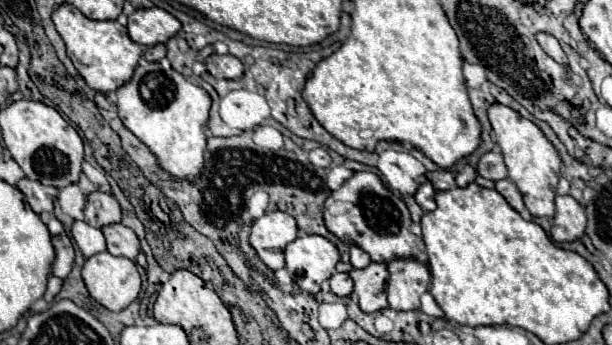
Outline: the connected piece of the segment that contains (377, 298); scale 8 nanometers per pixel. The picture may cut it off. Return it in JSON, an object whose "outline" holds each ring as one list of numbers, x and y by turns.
{"outline":[[372,262,364,270,350,272,354,280,354,294,358,296,358,304,362,312,380,312,388,308,386,300,386,282,388,282,388,268,384,264]]}

